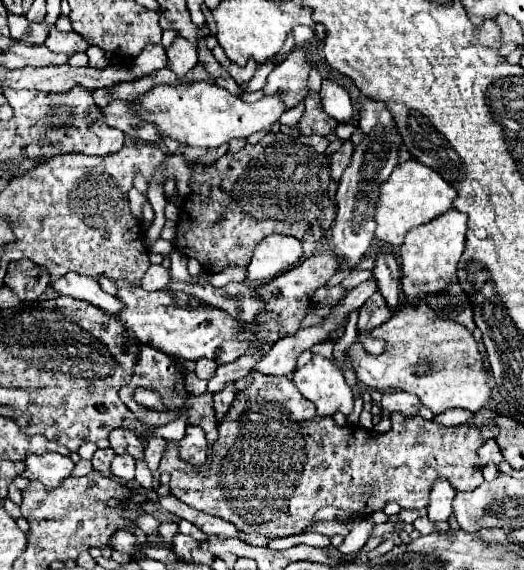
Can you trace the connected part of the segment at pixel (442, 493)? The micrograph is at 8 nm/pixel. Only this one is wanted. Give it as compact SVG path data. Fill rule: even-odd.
M446 481L434 483L430 491L430 503L428 503L428 519L430 521L448 521L454 513L452 501L456 491Z

